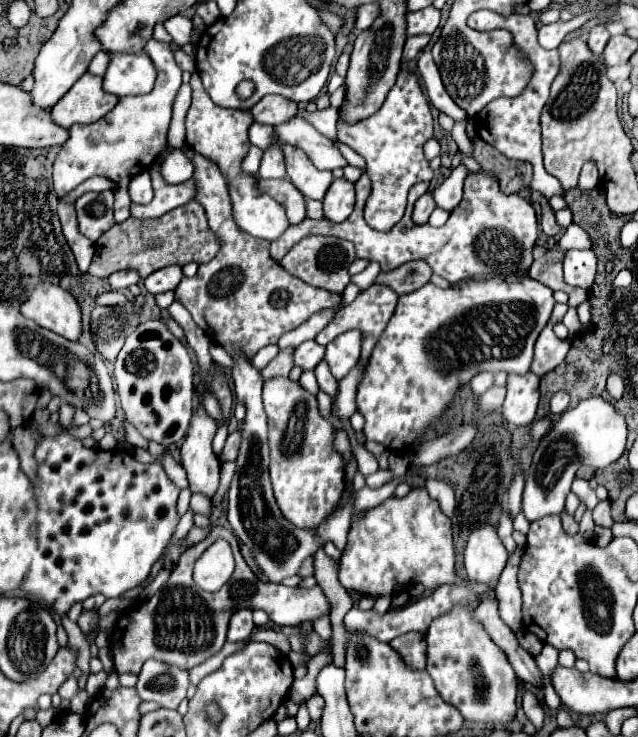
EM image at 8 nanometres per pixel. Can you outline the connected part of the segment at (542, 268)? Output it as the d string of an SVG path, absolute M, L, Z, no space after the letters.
M544 253L542 257L534 257L534 265L528 275L554 291L566 289L566 283L562 281L562 261L564 253Z

